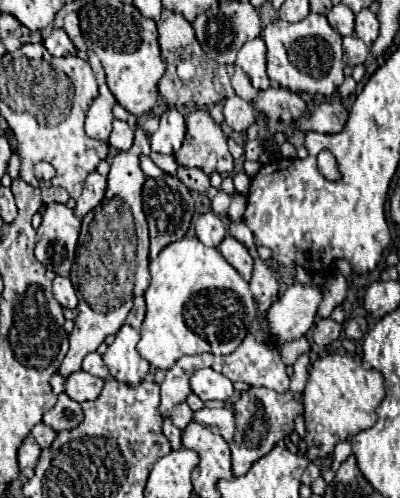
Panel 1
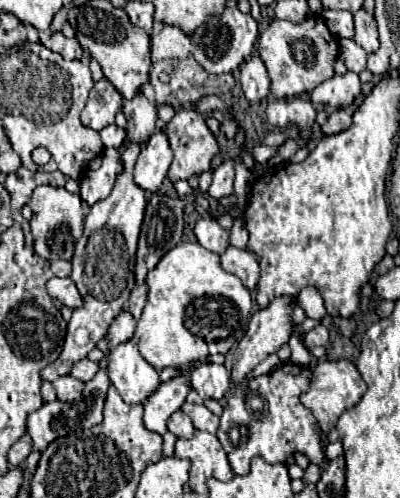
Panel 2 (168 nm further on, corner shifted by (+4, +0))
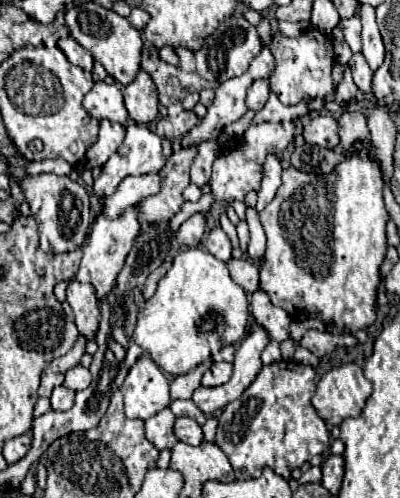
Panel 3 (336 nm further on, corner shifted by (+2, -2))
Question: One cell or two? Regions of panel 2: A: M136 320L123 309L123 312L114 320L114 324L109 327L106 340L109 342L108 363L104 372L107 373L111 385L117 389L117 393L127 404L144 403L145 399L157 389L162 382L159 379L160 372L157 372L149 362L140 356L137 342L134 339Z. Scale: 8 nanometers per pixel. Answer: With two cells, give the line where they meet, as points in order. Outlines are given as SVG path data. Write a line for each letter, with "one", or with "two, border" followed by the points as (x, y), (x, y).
A: two, border (133, 337), (123, 340), (109, 349)

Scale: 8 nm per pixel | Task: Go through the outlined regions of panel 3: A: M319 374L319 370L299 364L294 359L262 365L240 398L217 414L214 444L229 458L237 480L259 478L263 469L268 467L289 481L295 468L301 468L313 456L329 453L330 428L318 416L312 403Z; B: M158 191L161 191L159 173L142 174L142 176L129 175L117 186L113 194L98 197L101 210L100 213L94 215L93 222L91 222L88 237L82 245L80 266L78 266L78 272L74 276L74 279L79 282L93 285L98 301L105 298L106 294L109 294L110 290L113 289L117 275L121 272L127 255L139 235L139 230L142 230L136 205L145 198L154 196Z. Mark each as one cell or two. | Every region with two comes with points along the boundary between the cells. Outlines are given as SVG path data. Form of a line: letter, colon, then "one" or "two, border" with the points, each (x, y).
A: one
B: two, border (135, 206), (131, 205), (117, 217), (109, 218), (99, 213)

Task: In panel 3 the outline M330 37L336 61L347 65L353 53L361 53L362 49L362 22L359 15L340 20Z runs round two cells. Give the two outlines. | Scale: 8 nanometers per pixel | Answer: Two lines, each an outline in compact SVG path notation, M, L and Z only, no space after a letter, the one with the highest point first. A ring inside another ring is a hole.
M359 15L340 20L338 27L351 49L351 53L361 53L362 49L362 22Z
M340 27L334 28L330 37L332 39L336 61L339 61L341 65L347 65L349 60L351 60L353 53L351 53L351 49L349 49L349 45L347 44Z

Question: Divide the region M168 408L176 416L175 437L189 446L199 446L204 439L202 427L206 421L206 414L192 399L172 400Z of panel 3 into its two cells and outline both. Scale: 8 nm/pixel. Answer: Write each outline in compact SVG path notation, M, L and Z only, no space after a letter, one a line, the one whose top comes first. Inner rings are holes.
M192 399L172 400L171 405L168 408L171 409L171 412L173 412L173 415L176 416L176 418L193 418L201 427L205 424L206 414L194 404Z
M188 417L176 418L174 434L180 442L189 446L199 446L204 439L202 427L193 418Z

